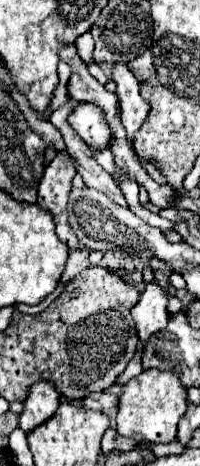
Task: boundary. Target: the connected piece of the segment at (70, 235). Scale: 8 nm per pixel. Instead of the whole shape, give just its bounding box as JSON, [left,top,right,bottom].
[38,153,78,249]

